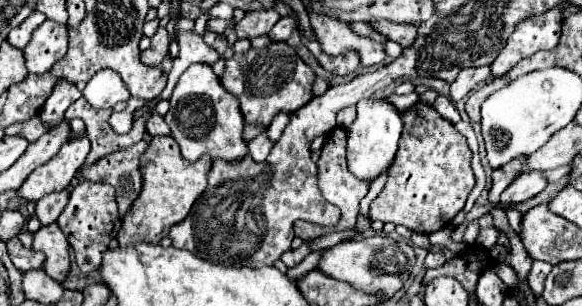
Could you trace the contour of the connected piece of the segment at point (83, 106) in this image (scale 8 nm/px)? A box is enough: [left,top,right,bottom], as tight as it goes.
[65,97,147,168]

